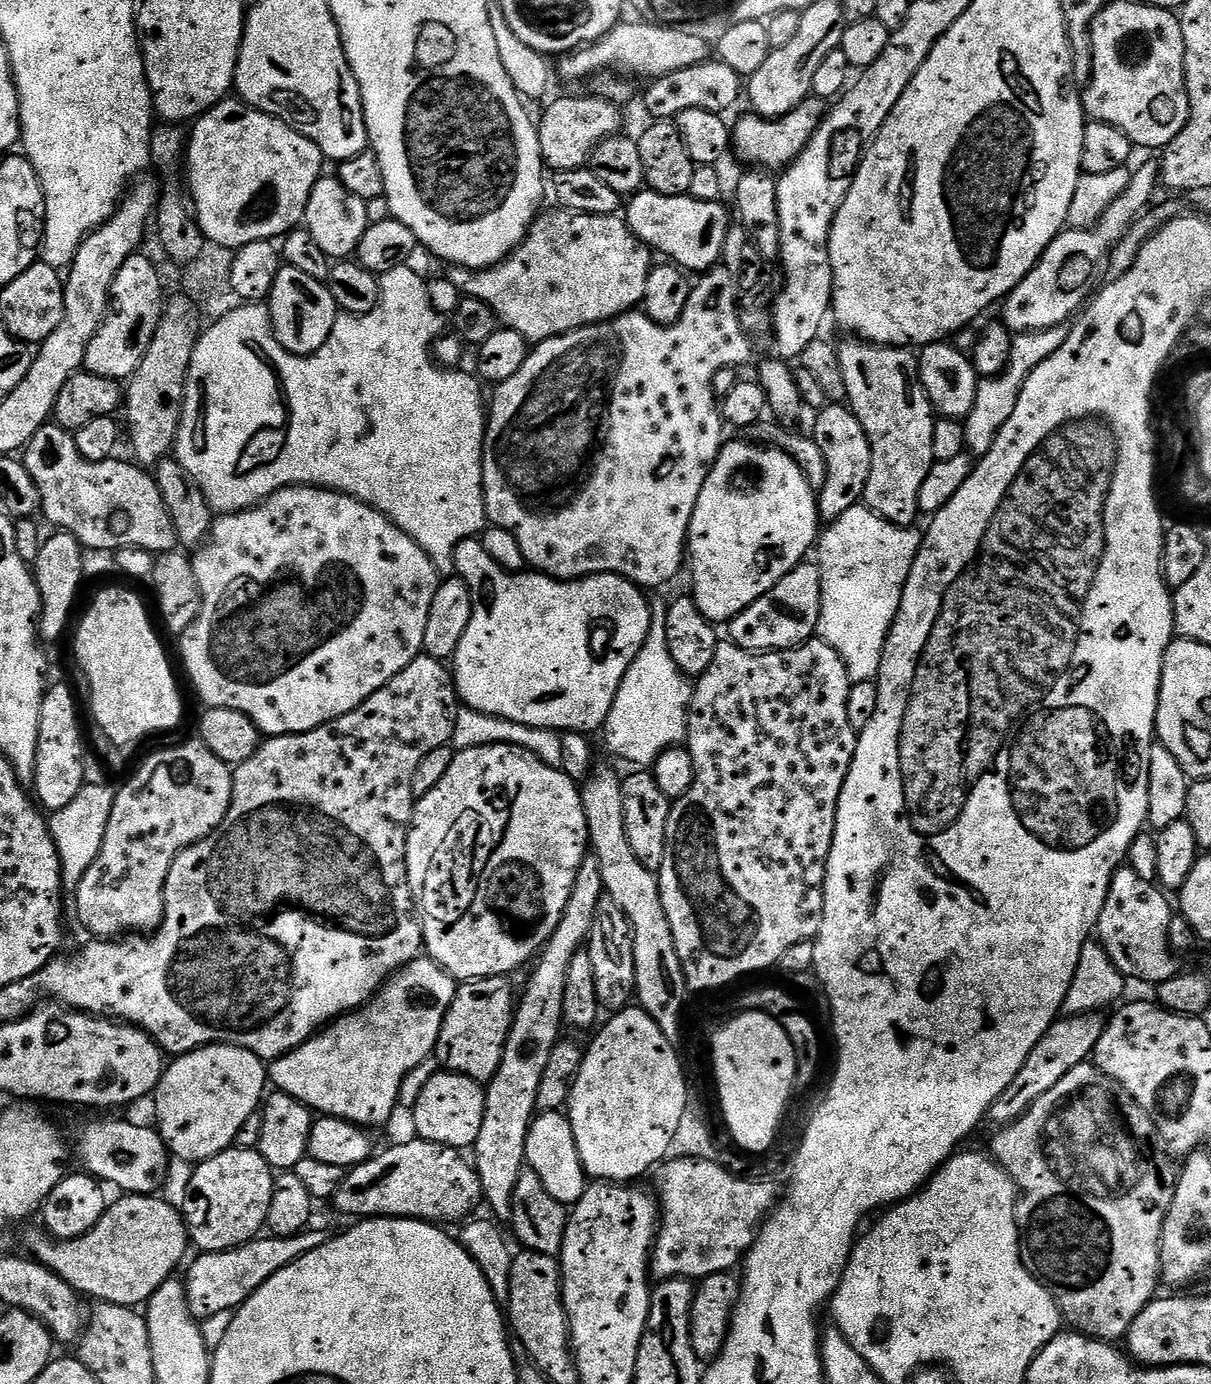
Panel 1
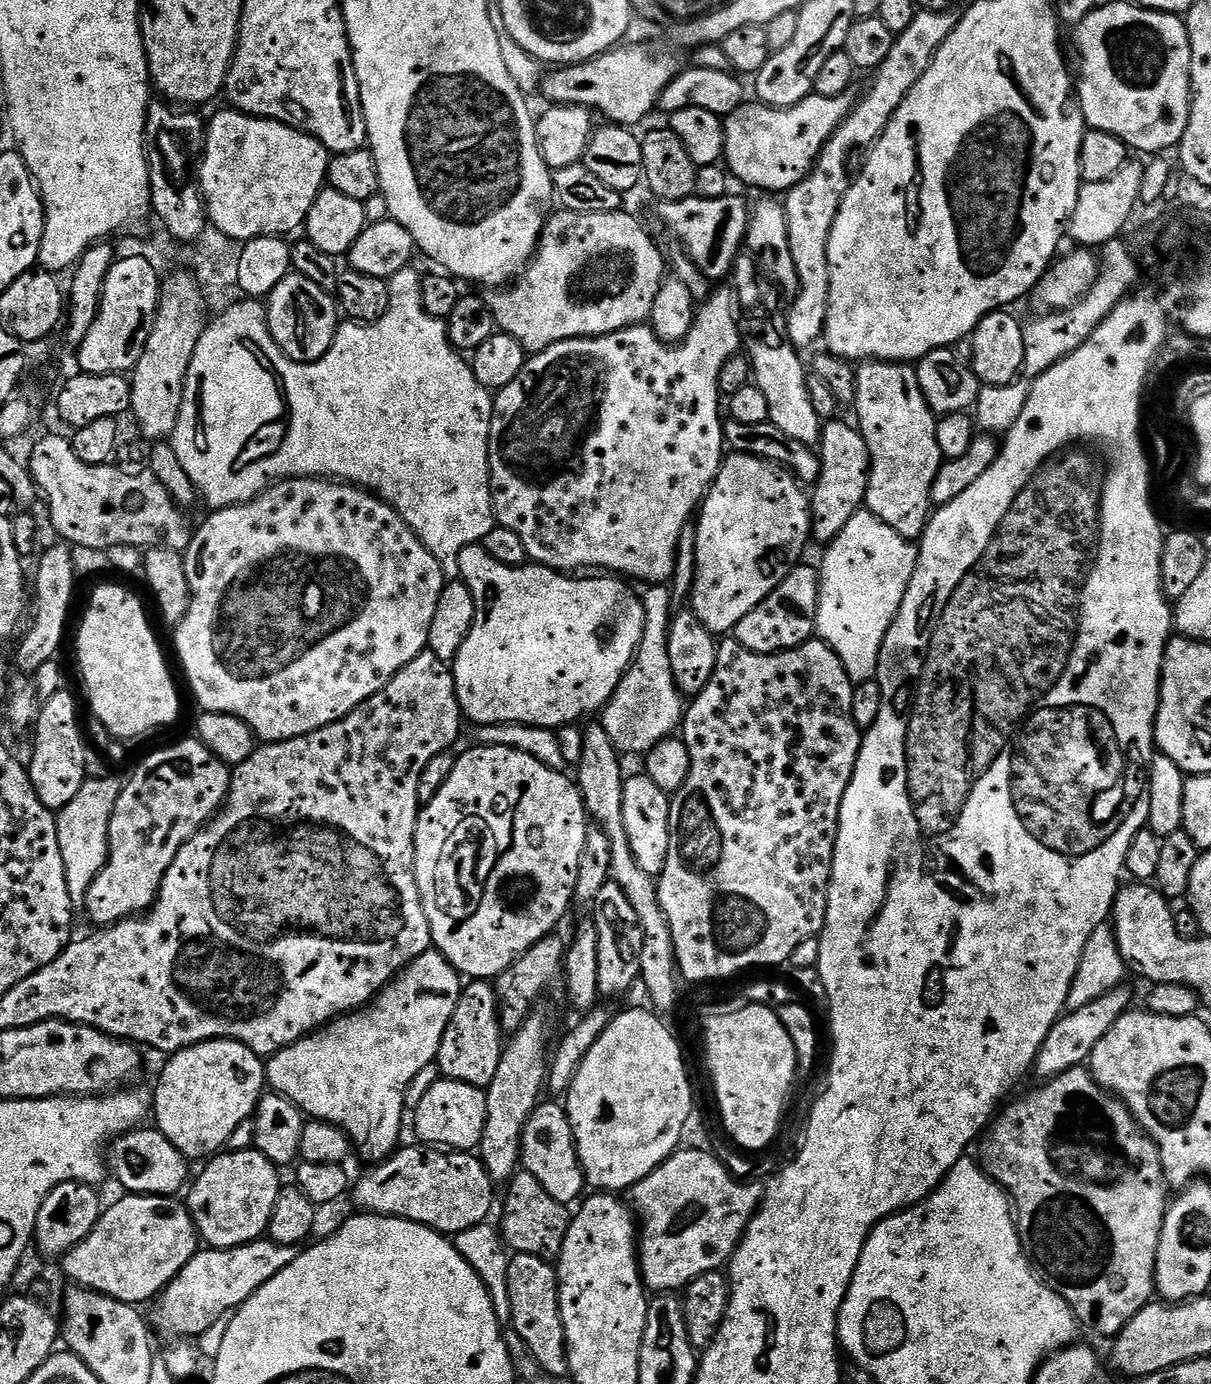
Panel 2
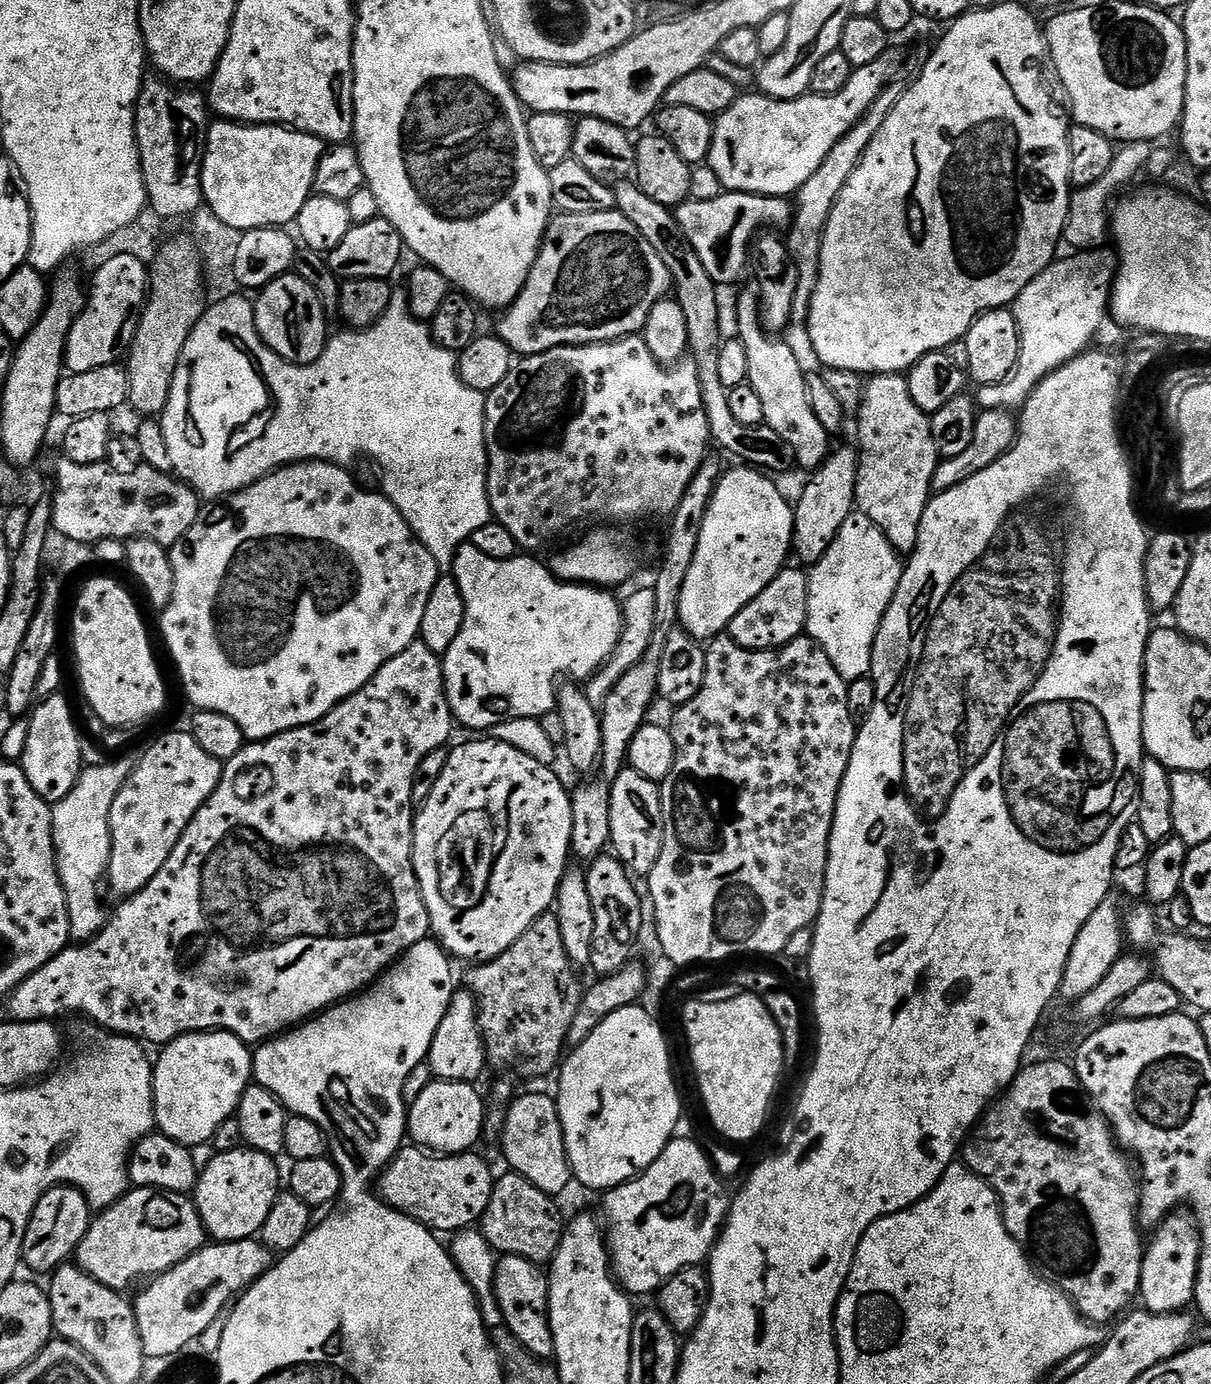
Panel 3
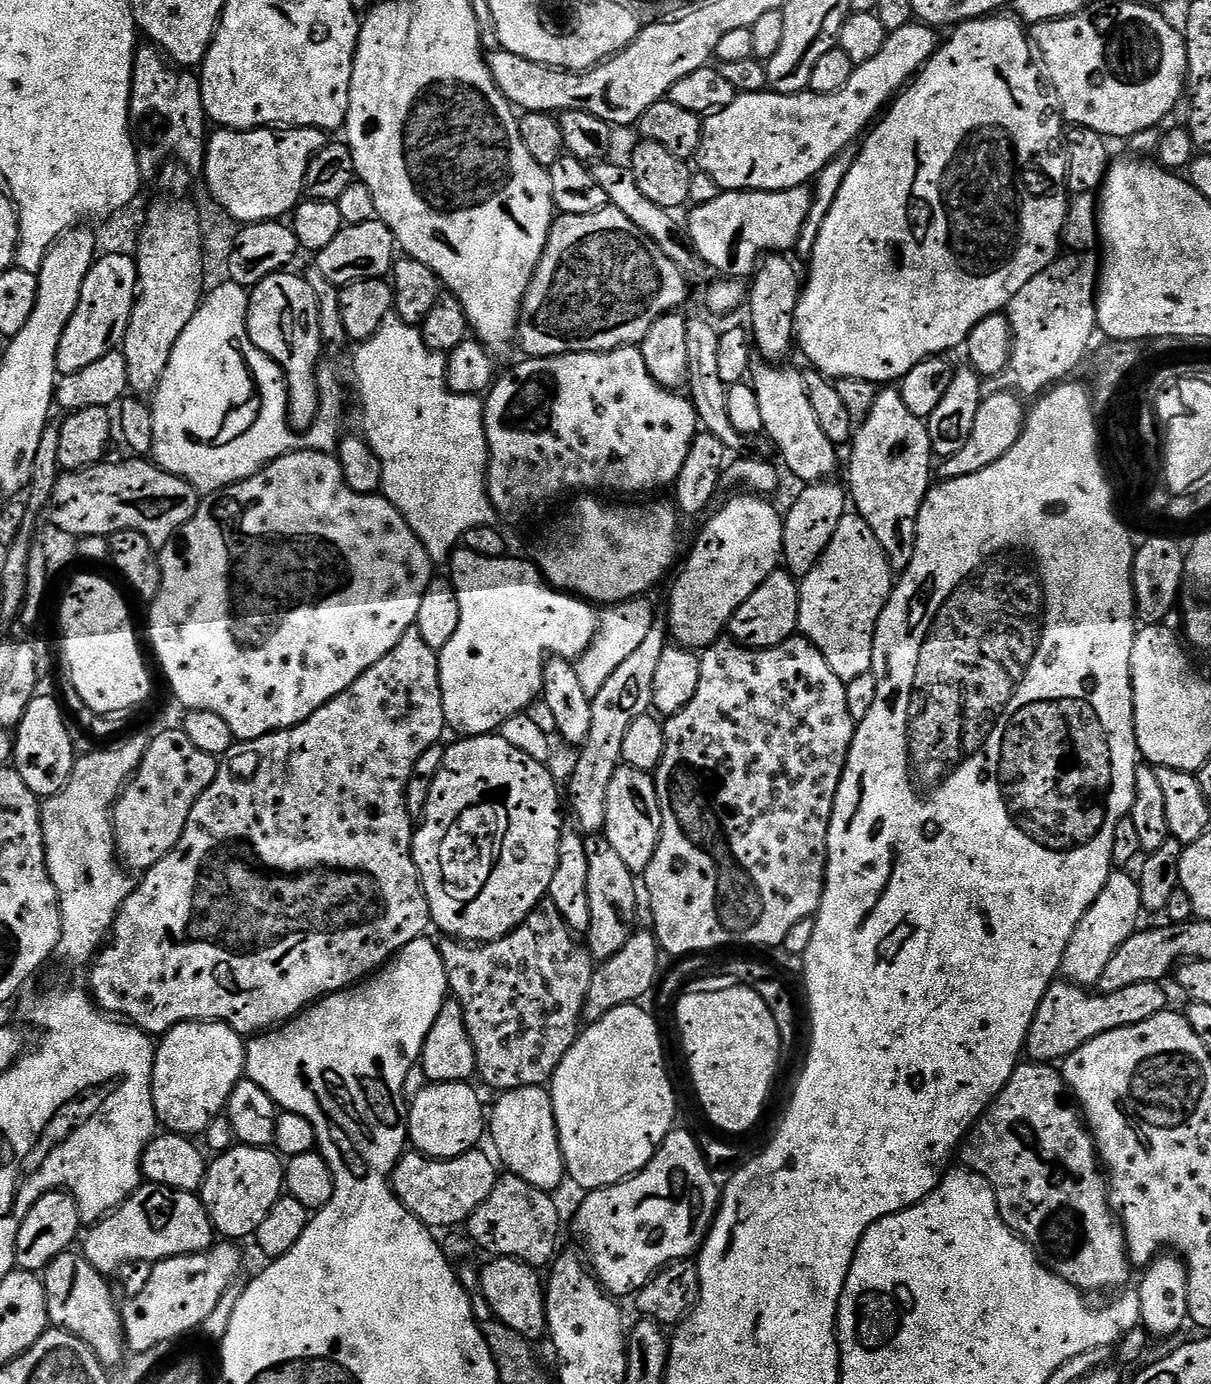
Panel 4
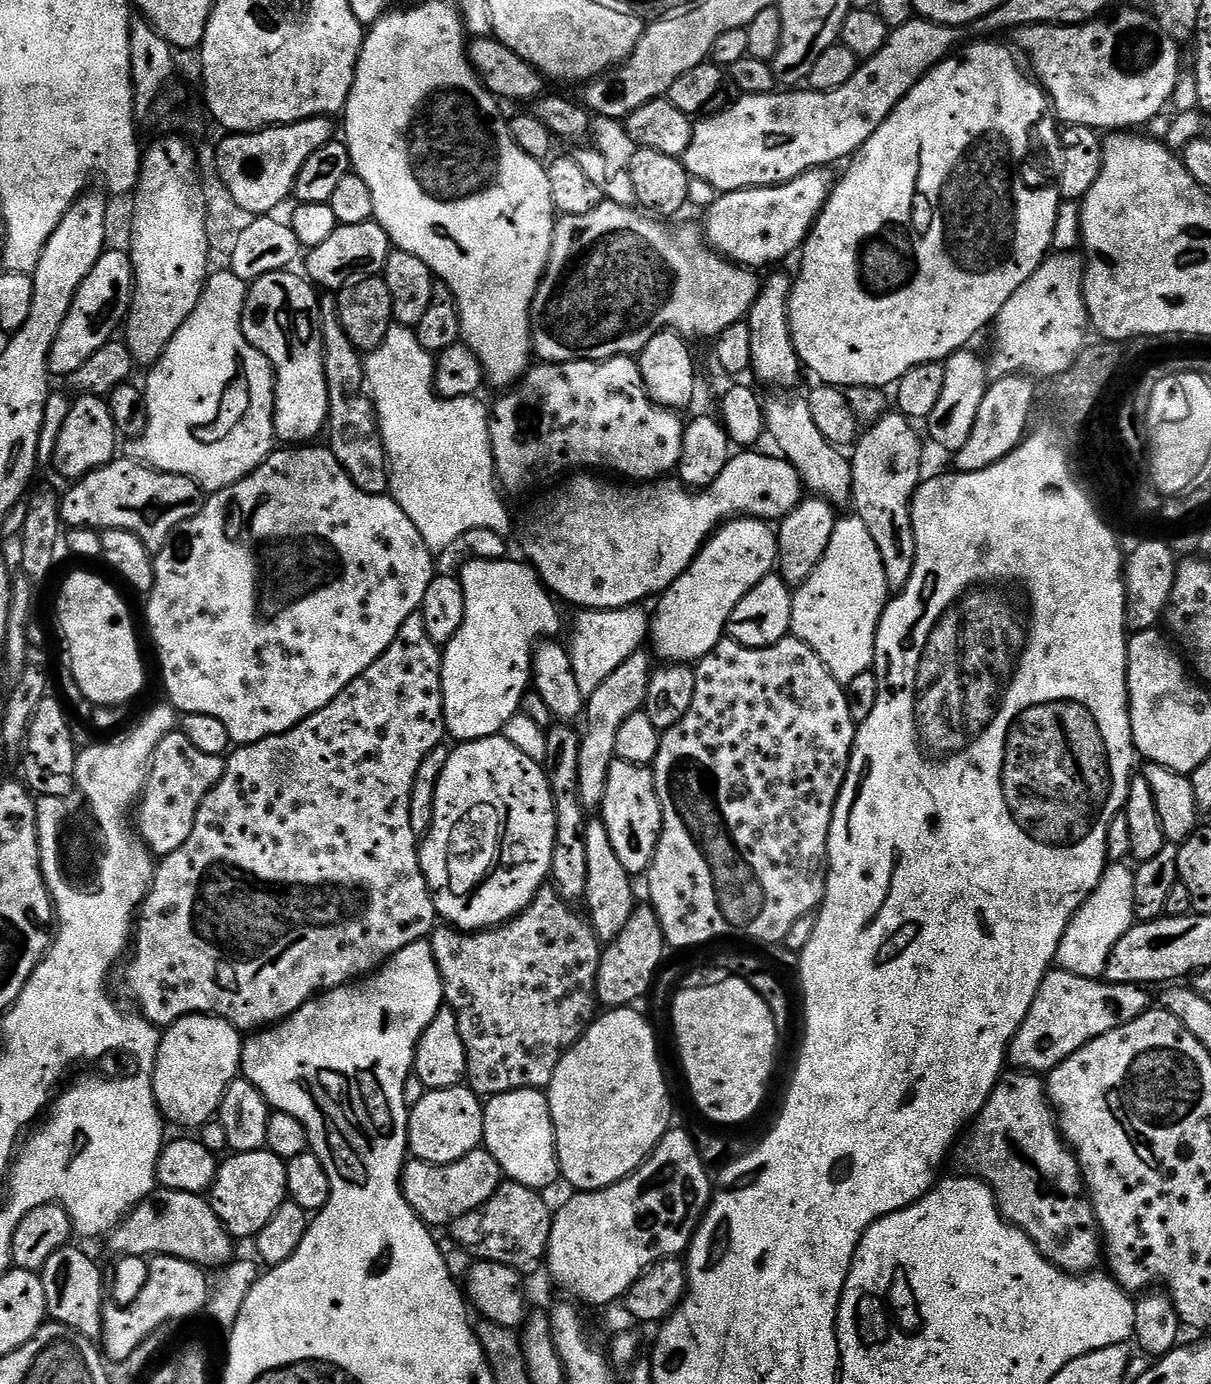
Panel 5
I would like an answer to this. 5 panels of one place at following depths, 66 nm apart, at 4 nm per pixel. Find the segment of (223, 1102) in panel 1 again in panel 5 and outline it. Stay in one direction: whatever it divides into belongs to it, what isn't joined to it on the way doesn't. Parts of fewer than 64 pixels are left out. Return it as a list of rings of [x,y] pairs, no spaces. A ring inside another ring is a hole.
[[[184,1016],[163,1029],[152,1089],[160,1114],[169,1125],[199,1130],[219,1113],[226,1086],[241,1071],[241,1033],[220,1016]]]

